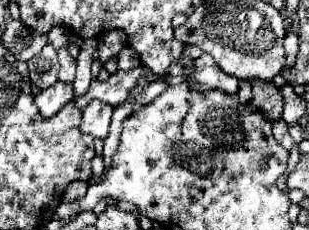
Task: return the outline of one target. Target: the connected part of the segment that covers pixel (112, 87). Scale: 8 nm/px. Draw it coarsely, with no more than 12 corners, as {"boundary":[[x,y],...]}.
{"boundary":[[145,66],[117,70],[105,82],[93,80],[85,96],[73,98],[85,108],[97,98],[119,106],[141,78],[157,78]]}

